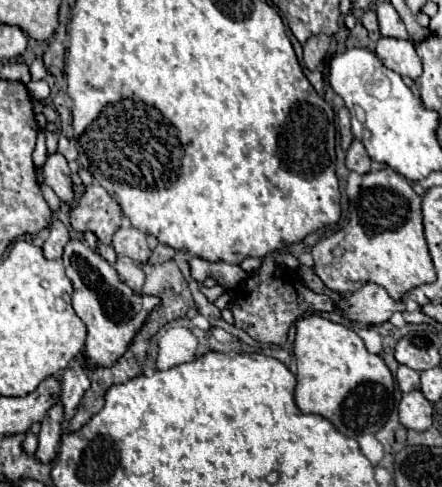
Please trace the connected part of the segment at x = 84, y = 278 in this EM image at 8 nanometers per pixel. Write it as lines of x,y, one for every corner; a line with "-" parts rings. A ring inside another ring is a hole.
70,239
70,243
66,243
62,261
66,267
66,275
74,285
74,293
70,295
72,307
82,317
88,329
86,347
84,347
86,361
88,363
92,361
94,365
100,365
100,367
110,367
118,357
124,355
132,337
144,325
150,309
158,305
158,299
140,297
132,293
132,289
128,289
118,279
116,269
108,265
96,251
86,247
86,243
82,243
80,239

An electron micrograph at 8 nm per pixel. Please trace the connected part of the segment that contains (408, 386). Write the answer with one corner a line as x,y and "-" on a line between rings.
398,365
396,381
398,381
398,387
400,387
402,393
420,389
420,373
414,371
414,369
410,369
410,367
406,367
406,365

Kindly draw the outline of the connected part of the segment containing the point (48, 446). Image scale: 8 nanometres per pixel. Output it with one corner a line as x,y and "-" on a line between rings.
56,401
50,407
50,411
46,413
46,417
42,421
42,431
38,433
40,443
38,443
36,459
40,459
42,463
56,459
56,449
58,449
58,443
62,439
62,423
64,423
62,401

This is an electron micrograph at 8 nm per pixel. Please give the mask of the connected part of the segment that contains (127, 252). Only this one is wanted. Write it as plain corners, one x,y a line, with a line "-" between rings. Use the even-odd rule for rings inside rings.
120,227
114,233
112,247
114,247
116,255
124,255
124,257
130,257
140,263
146,263
148,257
152,255
152,251
148,247
146,233
138,231
136,227

